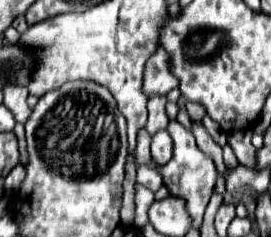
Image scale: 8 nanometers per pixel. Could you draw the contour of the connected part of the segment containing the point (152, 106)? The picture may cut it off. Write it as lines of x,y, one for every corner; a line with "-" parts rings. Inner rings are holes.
149,98
147,102
147,108
149,108
149,120
147,120
147,132
153,136
155,132
167,128
169,124
169,116
165,112
165,104
167,104
167,98

